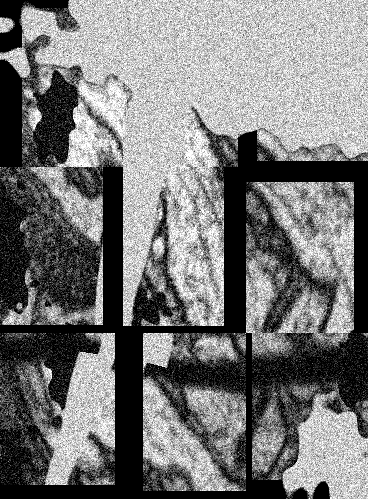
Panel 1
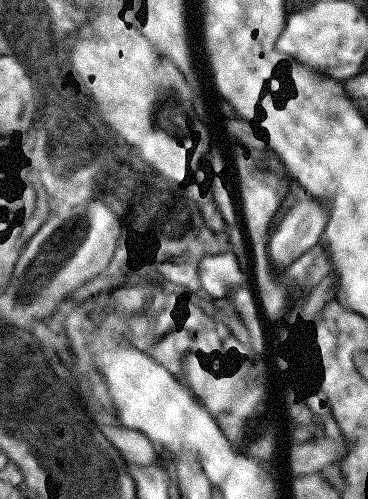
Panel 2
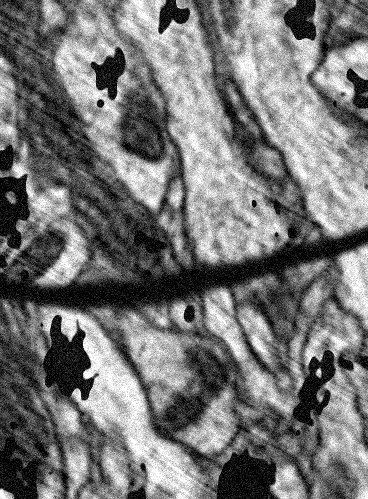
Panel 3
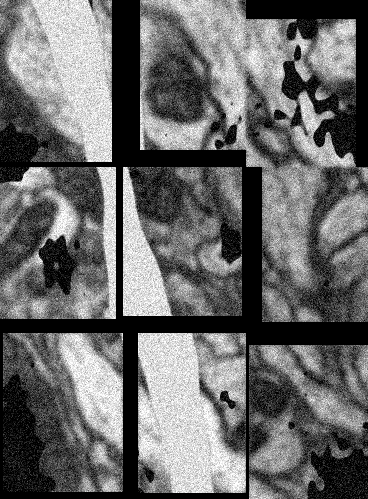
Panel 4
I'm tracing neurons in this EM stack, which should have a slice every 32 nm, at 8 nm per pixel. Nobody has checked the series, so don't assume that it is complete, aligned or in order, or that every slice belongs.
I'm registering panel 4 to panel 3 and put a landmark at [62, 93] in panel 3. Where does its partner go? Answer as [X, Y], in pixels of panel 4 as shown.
[20, 91]

